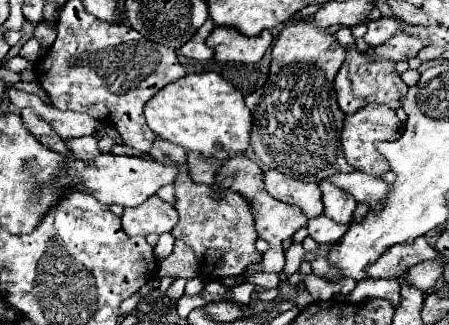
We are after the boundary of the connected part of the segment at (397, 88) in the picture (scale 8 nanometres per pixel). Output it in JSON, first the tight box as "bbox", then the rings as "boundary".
{"bbox":[334,35,408,113],"boundary":[[[348,35],[348,41],[342,45],[346,47],[346,59],[344,59],[344,63],[336,75],[336,81],[334,81],[334,91],[336,91],[336,99],[338,99],[340,109],[344,113],[356,113],[358,109],[366,107],[368,103],[384,103],[390,109],[402,107],[402,97],[406,95],[408,87],[404,85],[400,75],[396,75],[394,63],[390,63],[390,61],[370,63],[366,59],[366,55],[356,49],[350,35]]]}

